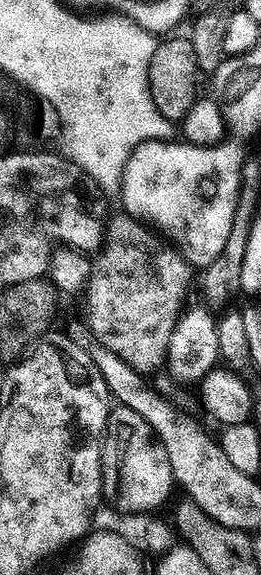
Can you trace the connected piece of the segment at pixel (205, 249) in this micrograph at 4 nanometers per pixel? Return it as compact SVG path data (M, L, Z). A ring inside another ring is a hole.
M165 139L144 141L130 155L119 196L128 216L152 223L190 265L204 267L219 259L235 223L243 188L241 149L230 143L212 147L169 144L173 143Z

